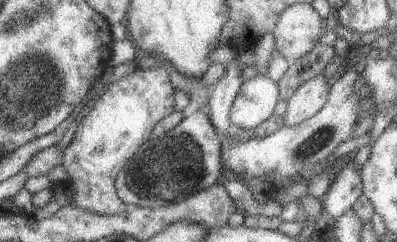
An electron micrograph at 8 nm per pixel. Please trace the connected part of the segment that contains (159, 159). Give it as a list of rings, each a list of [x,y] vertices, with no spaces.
[[[199,110],[163,138],[151,138],[141,152],[129,160],[129,166],[117,178],[121,200],[131,204],[131,208],[163,208],[219,184],[227,168],[223,146],[225,138],[213,128],[207,110]]]

